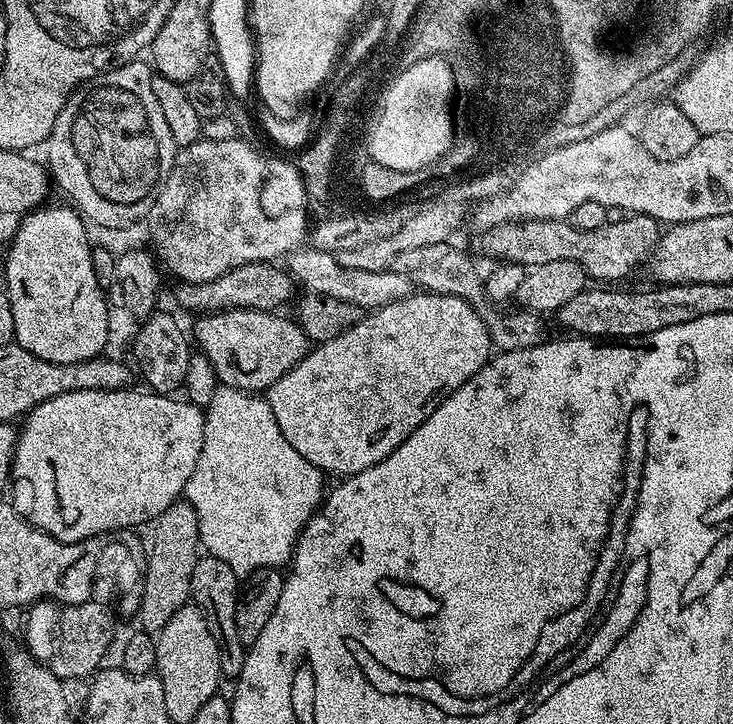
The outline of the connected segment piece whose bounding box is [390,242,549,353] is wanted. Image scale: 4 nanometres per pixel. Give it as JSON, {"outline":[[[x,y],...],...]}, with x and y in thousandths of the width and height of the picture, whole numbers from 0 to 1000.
{"outline":[[[617,334],[593,337],[592,340],[563,340],[559,345],[548,345],[532,366],[533,374],[559,384],[563,394],[572,395],[581,403],[596,403],[604,409],[623,409],[641,420],[658,445],[666,453],[666,463],[671,465],[671,479],[678,488],[718,483],[723,478],[744,474],[749,463],[742,449],[744,438],[734,431],[703,428],[688,432],[678,421],[666,413],[660,399],[658,376],[644,366],[644,359]]]}

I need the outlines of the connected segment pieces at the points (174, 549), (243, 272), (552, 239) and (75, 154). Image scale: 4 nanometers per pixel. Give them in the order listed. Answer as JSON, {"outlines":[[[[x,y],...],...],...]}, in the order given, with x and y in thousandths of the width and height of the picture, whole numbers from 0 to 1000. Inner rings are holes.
{"outlines":[[[[247,688],[231,699],[211,720],[210,728],[213,736],[199,762],[196,814],[191,822],[188,847],[190,866],[203,876],[216,876],[221,865],[226,865],[232,854],[237,854],[237,847],[250,834],[258,833],[265,782],[274,761],[270,710],[265,710],[265,699],[259,699],[255,691]]],[[[371,362],[332,365],[286,390],[244,394],[240,414],[256,431],[277,434],[281,431],[306,431],[310,425],[345,425],[359,431],[386,427],[393,413],[397,416],[401,388],[386,369]],[[398,409],[398,410],[397,410]]],[[[857,296],[851,305],[842,308],[823,309],[816,312],[816,318],[783,318],[774,302],[768,304],[697,304],[675,309],[662,315],[653,322],[655,343],[666,354],[673,354],[673,360],[692,362],[696,365],[712,365],[724,367],[739,362],[761,362],[763,359],[776,359],[789,362],[794,373],[804,383],[808,381],[813,390],[846,390],[851,387],[868,369],[877,366],[889,348],[889,341],[900,329],[902,311],[892,301],[874,298],[872,296]]],[[[187,80],[175,88],[168,88],[160,94],[149,94],[146,99],[138,99],[135,105],[130,105],[124,110],[124,119],[111,119],[89,138],[85,152],[79,157],[79,163],[74,169],[71,182],[65,186],[63,195],[63,206],[65,204],[65,221],[63,220],[63,231],[68,239],[70,247],[82,253],[82,260],[94,271],[91,275],[97,278],[105,293],[116,305],[145,314],[172,314],[188,304],[195,304],[202,297],[205,285],[210,285],[210,279],[216,273],[216,268],[221,262],[221,257],[226,251],[226,246],[232,240],[232,235],[240,222],[241,203],[237,189],[232,185],[232,173],[226,169],[226,162],[221,157],[221,152],[216,146],[216,135],[210,135],[210,119],[207,117],[209,95],[201,87],[195,88],[195,81]]]]}

